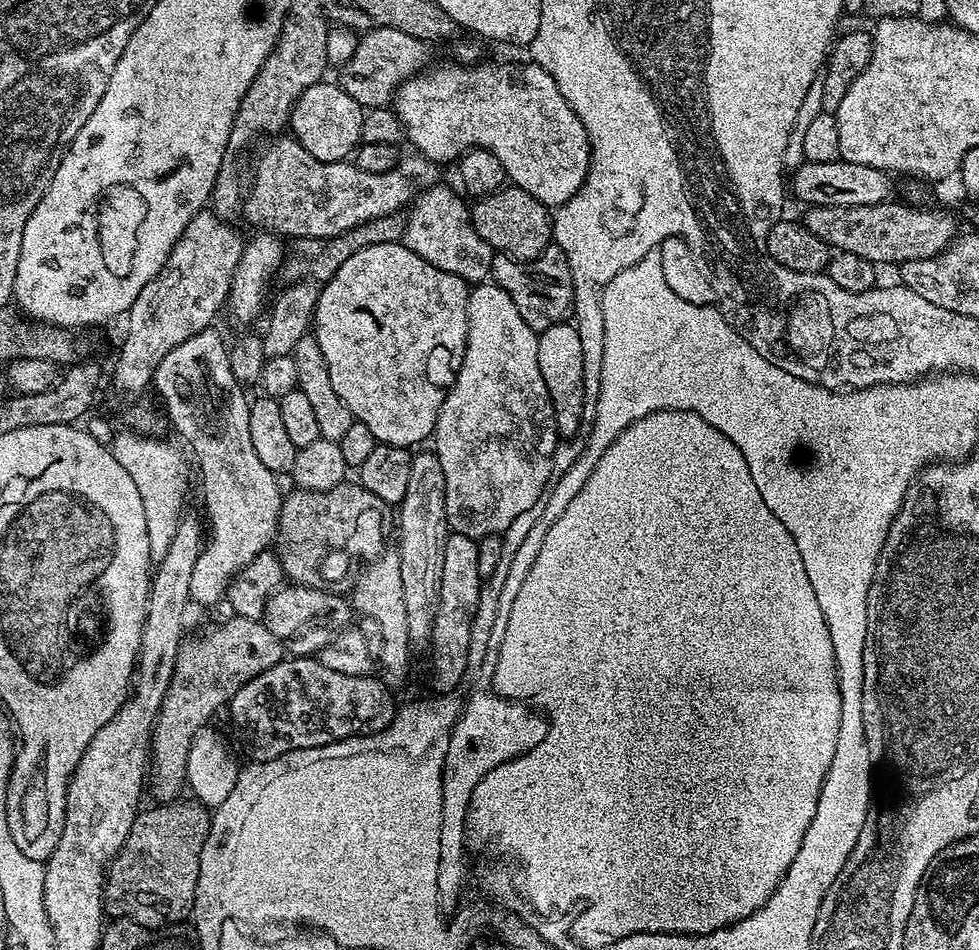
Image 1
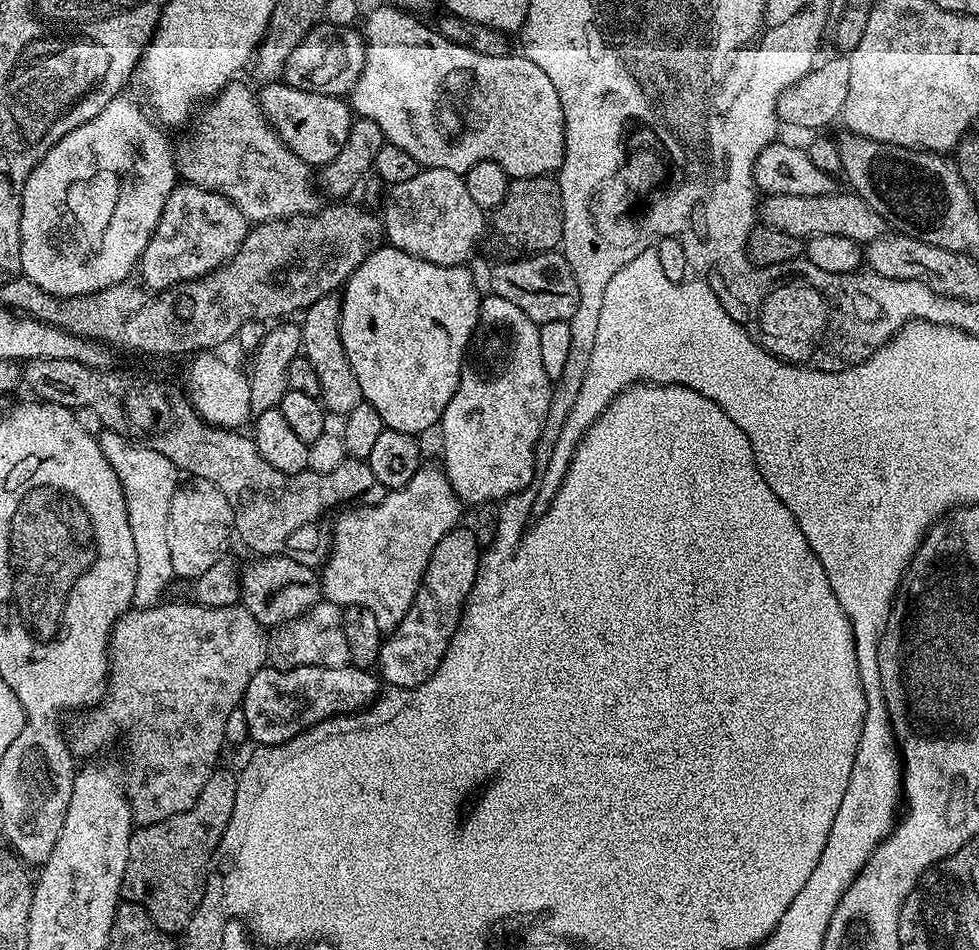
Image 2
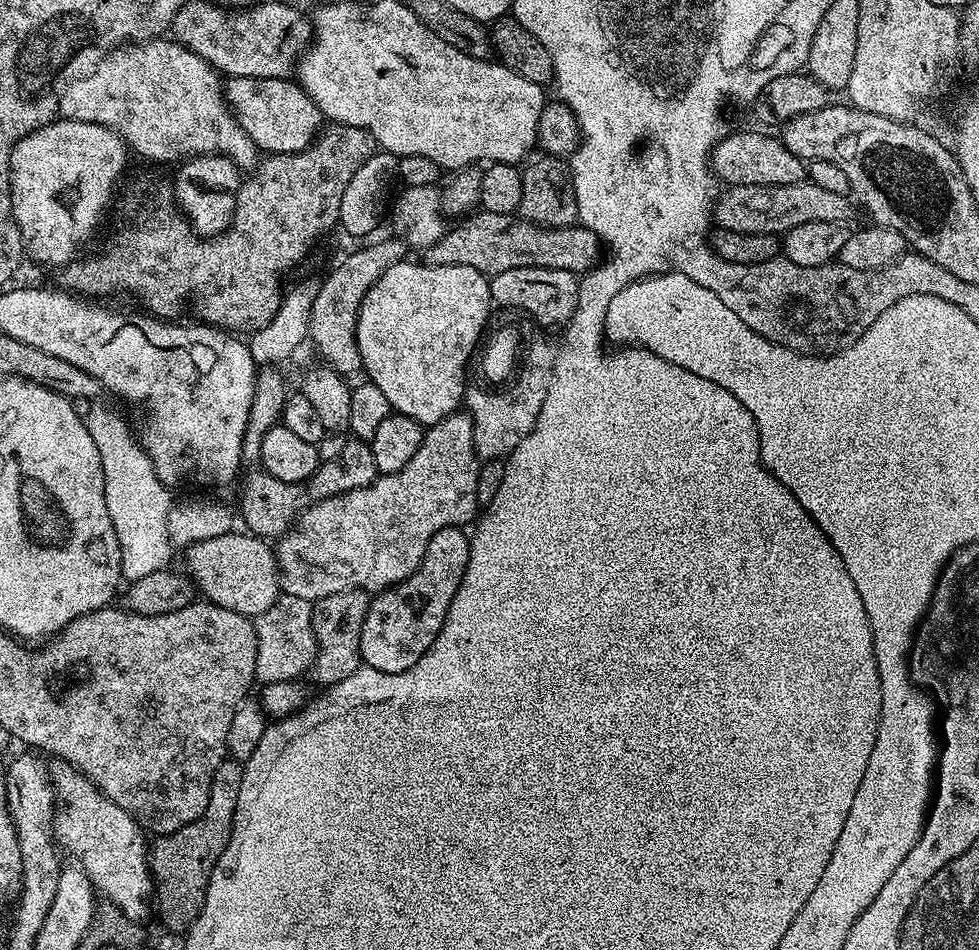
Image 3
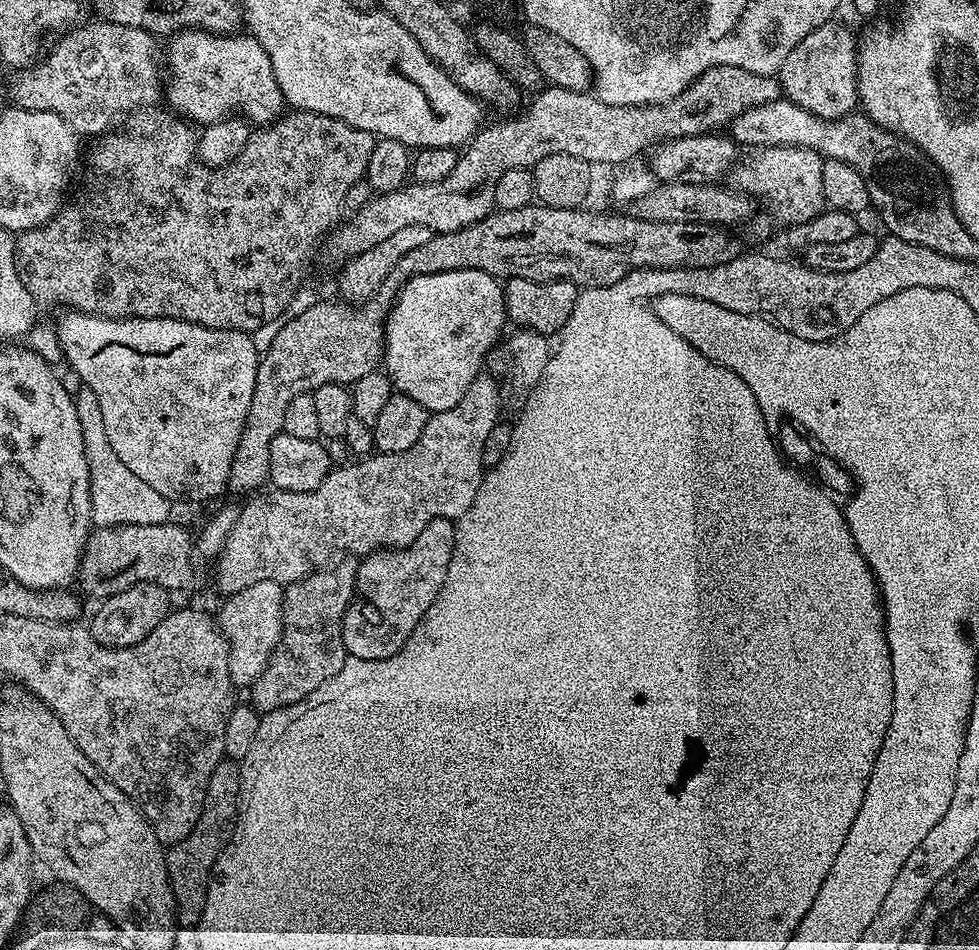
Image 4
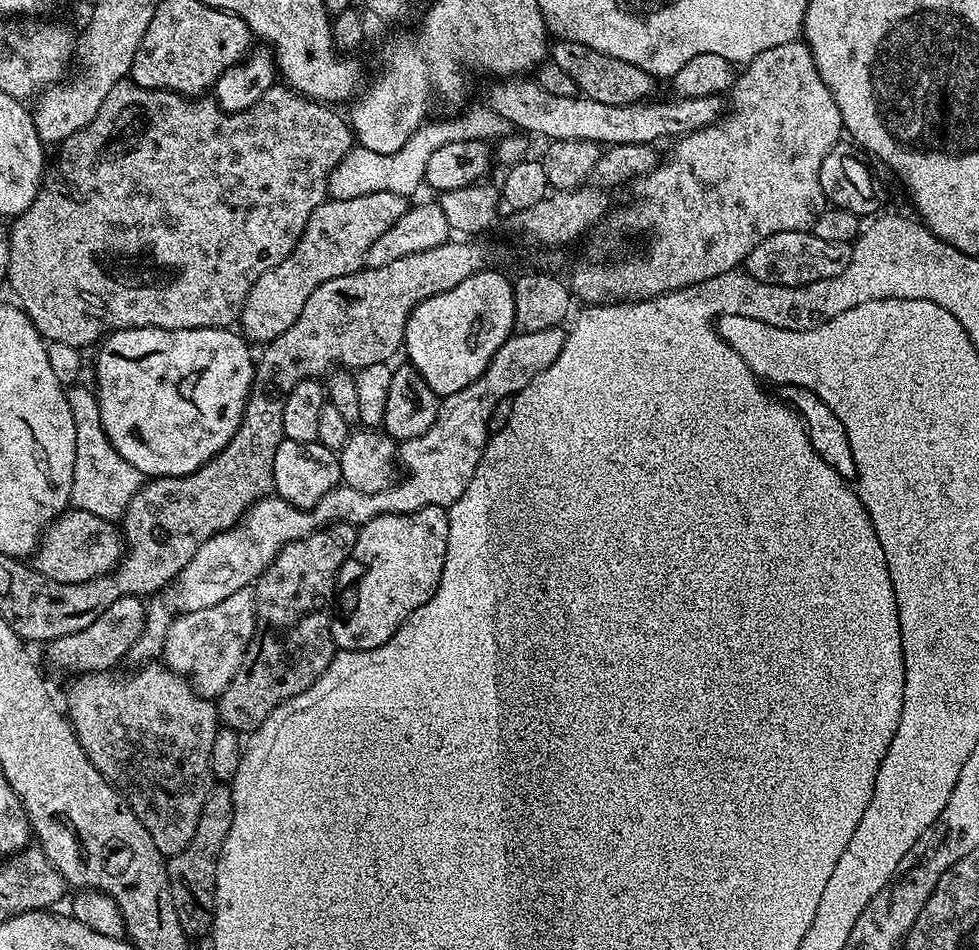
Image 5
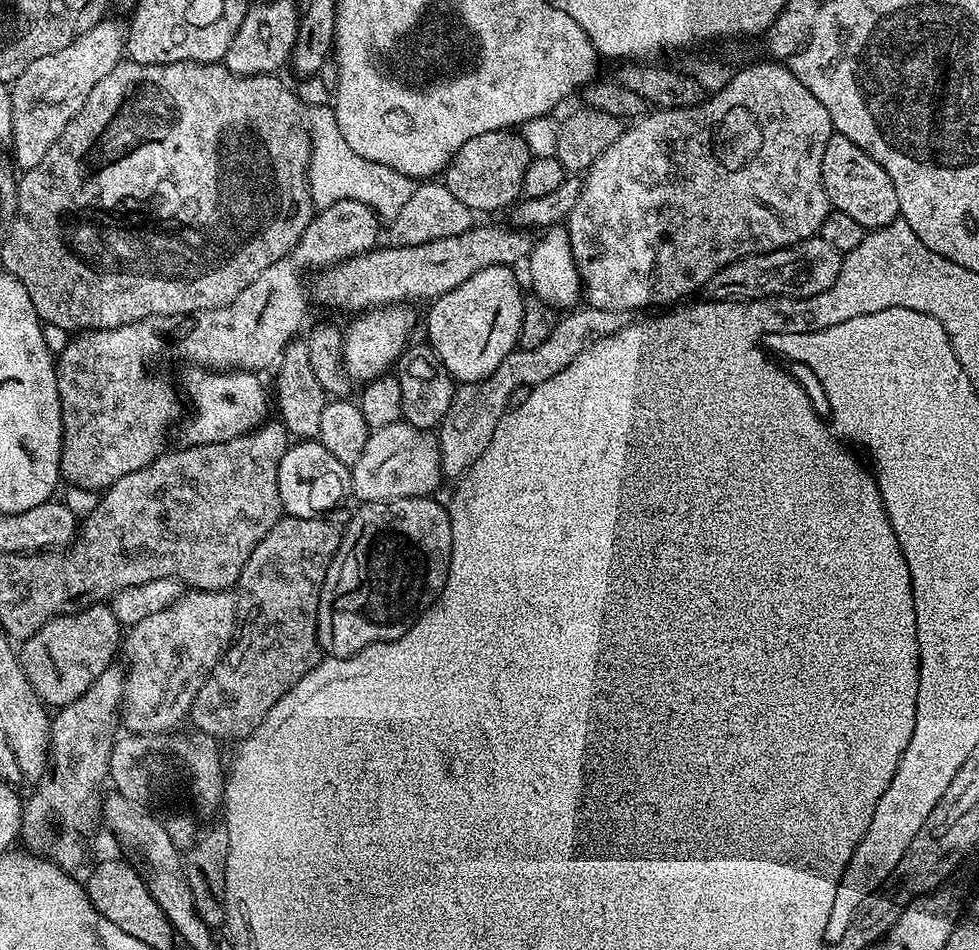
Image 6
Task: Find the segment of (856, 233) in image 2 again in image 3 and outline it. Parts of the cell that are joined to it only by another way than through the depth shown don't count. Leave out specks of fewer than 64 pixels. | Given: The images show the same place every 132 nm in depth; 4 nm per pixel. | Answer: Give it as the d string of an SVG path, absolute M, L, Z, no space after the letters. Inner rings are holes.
M805 178L796 184L782 186L762 186L761 184L733 184L719 193L714 209L716 228L734 230L742 234L762 234L763 236L780 236L794 230L794 226L803 226L806 222L847 221L854 204L848 196L822 190Z

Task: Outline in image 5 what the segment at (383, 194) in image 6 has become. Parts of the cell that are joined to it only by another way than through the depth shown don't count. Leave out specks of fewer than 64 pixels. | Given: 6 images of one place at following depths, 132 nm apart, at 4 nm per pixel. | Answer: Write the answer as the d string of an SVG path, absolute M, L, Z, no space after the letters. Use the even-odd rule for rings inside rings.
M487 106L480 108L468 108L461 116L452 116L449 120L429 119L421 124L412 137L394 154L378 154L374 150L354 146L334 166L334 170L328 175L328 196L333 200L345 200L346 198L362 198L362 194L378 194L389 192L399 196L415 197L414 194L422 188L422 181L426 174L426 162L430 162L430 154L438 150L438 146L446 146L446 142L461 140L483 140L485 142L496 142L501 139L500 127L505 127L506 121L494 110Z

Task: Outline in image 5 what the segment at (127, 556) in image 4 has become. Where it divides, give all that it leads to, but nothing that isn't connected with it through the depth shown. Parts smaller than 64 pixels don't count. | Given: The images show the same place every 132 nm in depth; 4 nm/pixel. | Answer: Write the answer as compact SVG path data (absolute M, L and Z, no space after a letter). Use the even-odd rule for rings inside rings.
M69 507L44 529L30 563L36 571L54 582L77 584L90 582L111 572L119 564L125 551L121 529L113 521L98 518L98 514L90 514L86 510Z

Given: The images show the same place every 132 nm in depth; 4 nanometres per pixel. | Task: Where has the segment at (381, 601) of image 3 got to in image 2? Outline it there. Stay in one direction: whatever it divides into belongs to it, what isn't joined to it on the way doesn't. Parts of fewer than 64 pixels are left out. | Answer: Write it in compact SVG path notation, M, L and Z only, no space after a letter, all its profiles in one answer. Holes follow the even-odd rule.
M457 526L434 546L424 580L415 594L410 610L395 630L381 641L378 670L393 689L413 688L433 676L441 664L454 630L464 614L464 600L472 592L480 569L482 545L468 526Z

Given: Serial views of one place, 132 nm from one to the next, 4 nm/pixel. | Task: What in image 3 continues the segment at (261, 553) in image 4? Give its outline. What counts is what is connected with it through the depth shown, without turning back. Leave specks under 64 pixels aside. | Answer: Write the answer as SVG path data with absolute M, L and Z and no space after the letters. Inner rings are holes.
M464 410L450 413L445 420L425 431L418 454L414 454L400 472L389 476L380 474L370 486L327 496L296 517L278 540L281 589L294 598L315 602L348 588L363 588L369 594L377 594L409 579L420 569L426 546L430 546L430 538L434 538L438 530L468 526L477 519L476 495L481 463L474 446L472 417Z

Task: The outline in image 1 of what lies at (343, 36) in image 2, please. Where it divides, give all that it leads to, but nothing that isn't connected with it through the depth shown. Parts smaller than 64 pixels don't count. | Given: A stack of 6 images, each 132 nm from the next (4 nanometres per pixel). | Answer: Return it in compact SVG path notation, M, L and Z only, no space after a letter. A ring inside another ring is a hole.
M369 27L367 31L360 36L354 58L339 69L338 83L361 108L386 108L393 103L400 85L429 63L429 45L410 34L402 34L402 30Z

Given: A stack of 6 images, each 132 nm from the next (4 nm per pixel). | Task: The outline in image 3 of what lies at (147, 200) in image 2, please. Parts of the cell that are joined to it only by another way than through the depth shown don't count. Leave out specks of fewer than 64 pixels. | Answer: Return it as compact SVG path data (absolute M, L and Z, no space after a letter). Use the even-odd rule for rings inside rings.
M57 118L51 124L34 130L26 138L12 147L12 157L8 160L8 171L12 181L12 217L16 219L18 230L24 239L27 259L40 264L63 266L77 259L92 240L100 215L112 200L116 179L128 164L130 149L124 139L106 126L94 122L78 122Z

